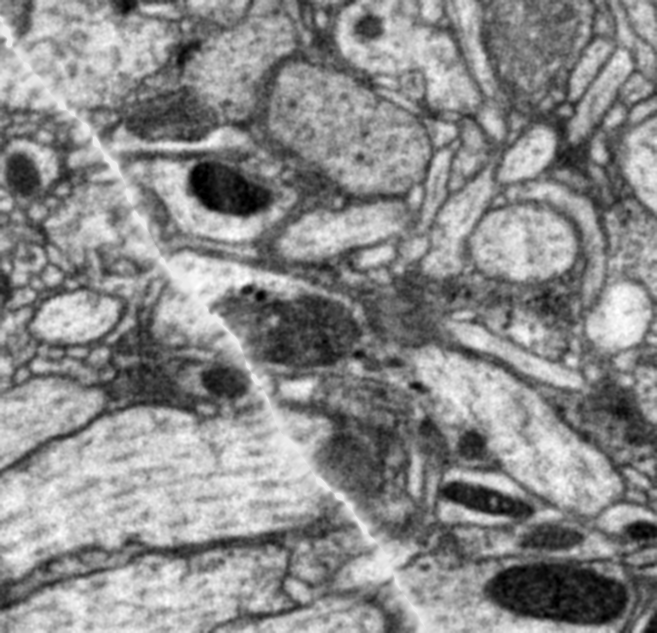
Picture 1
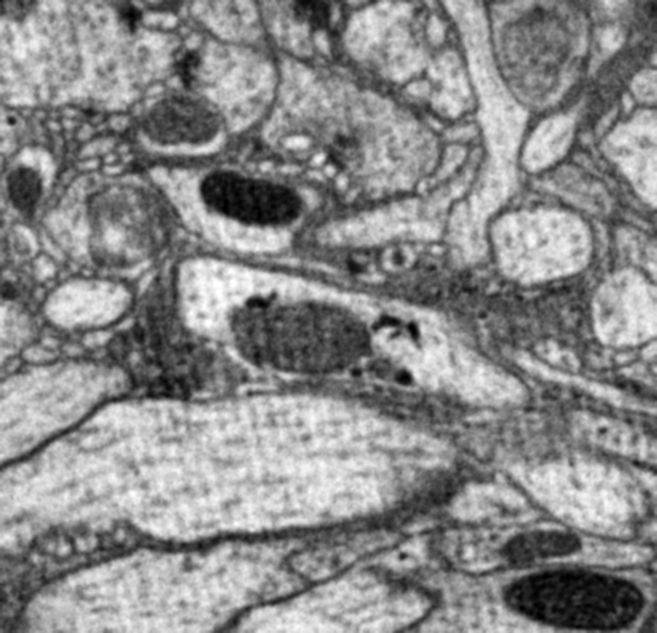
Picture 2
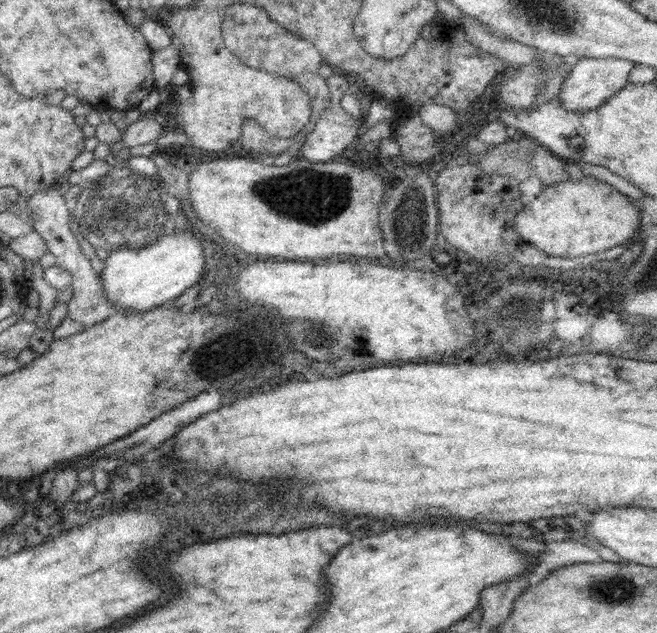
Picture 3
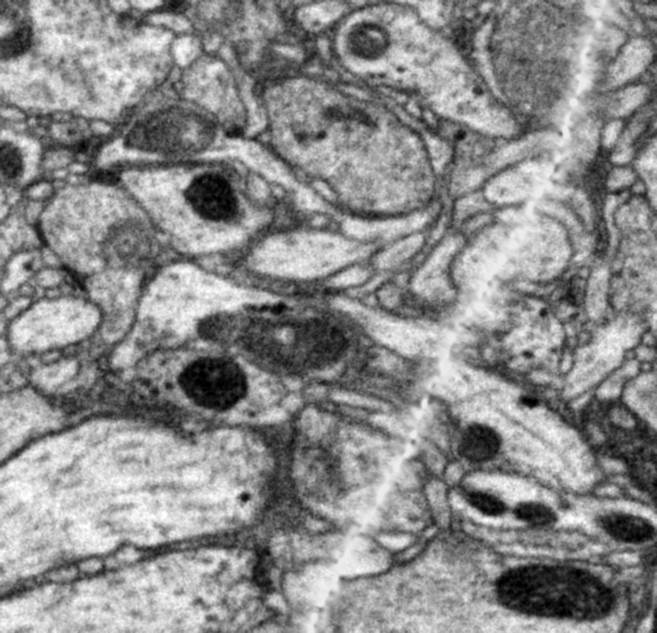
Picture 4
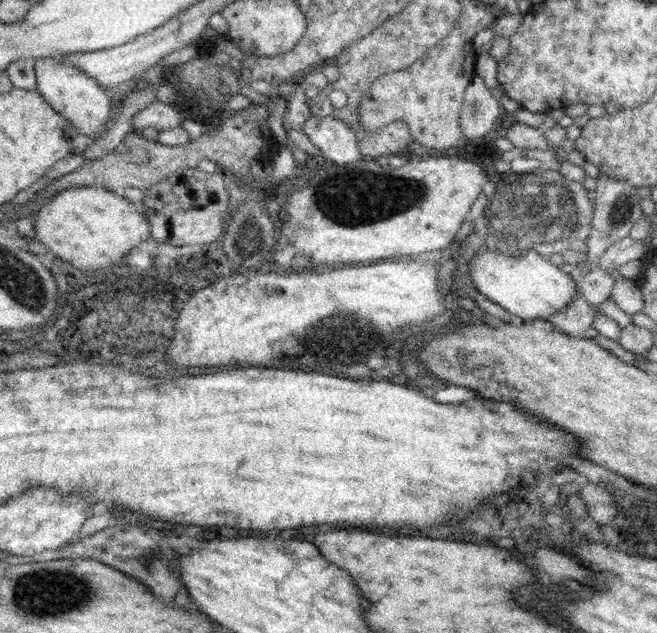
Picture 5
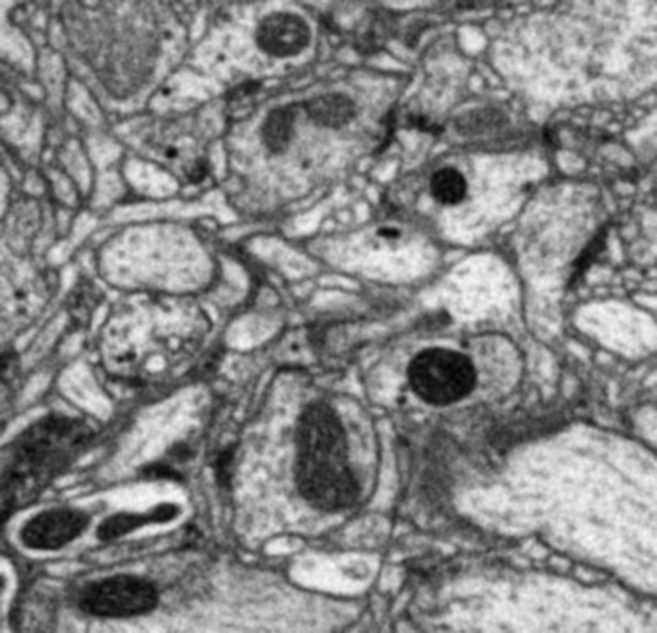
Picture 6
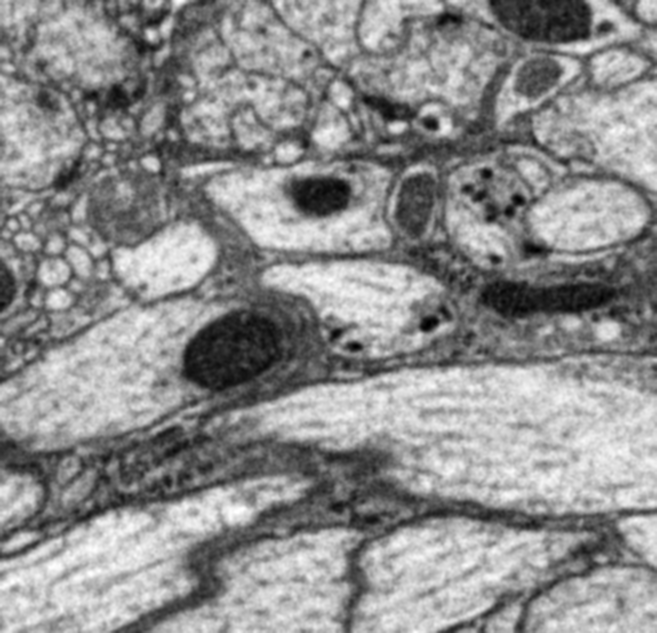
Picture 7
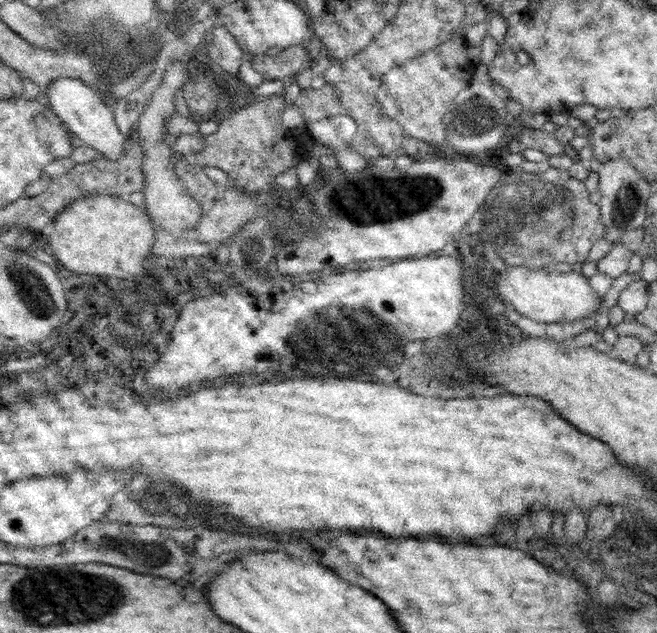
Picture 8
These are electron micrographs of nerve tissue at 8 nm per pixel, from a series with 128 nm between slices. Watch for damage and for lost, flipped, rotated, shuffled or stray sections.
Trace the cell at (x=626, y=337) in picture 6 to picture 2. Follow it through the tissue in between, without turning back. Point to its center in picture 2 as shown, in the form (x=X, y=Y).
(x=78, y=304)

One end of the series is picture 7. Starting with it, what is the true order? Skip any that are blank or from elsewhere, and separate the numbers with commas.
7, 3, 5, 8, 2, 1, 4, 6

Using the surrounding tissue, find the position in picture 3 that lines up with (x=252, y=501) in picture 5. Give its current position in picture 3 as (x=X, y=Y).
(x=404, y=501)

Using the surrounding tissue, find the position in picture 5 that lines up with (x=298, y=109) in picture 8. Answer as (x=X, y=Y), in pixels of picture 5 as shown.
(x=298, y=109)

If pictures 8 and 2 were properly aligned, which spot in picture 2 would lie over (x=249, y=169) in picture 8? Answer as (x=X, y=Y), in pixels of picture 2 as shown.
(x=407, y=169)

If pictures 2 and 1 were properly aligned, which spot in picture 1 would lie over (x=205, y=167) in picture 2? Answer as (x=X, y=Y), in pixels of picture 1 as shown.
(x=200, y=161)

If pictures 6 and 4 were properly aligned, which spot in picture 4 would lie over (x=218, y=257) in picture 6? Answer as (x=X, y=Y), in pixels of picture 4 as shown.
(x=436, y=264)

